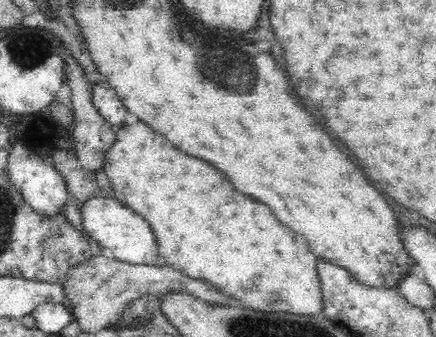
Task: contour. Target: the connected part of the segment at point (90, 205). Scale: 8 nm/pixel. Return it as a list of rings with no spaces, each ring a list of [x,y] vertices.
[[[95,193],[79,205],[81,231],[86,237],[93,238],[101,248],[111,250],[113,257],[129,264],[153,264],[157,266],[157,243],[151,233],[151,226],[143,221],[130,208],[122,206],[116,199],[102,197]]]

